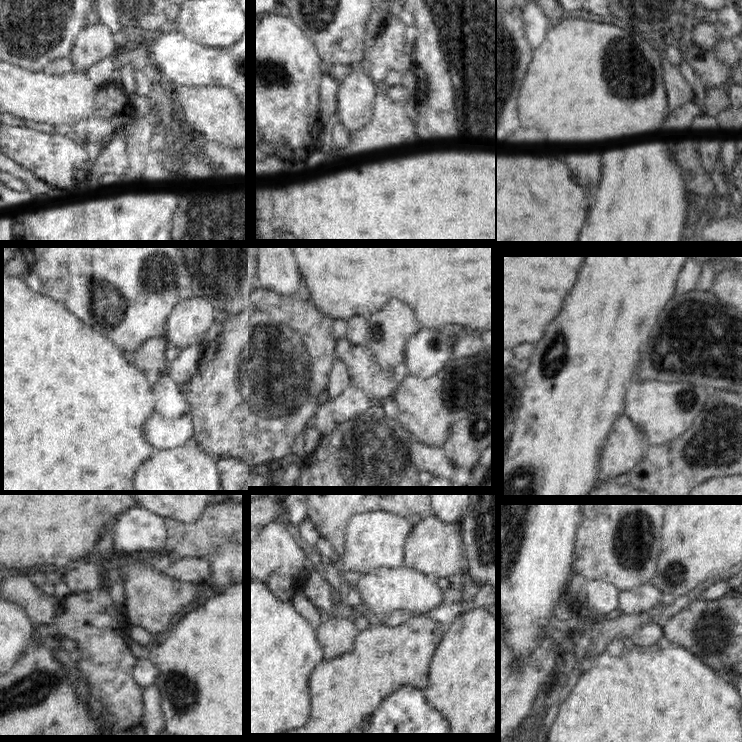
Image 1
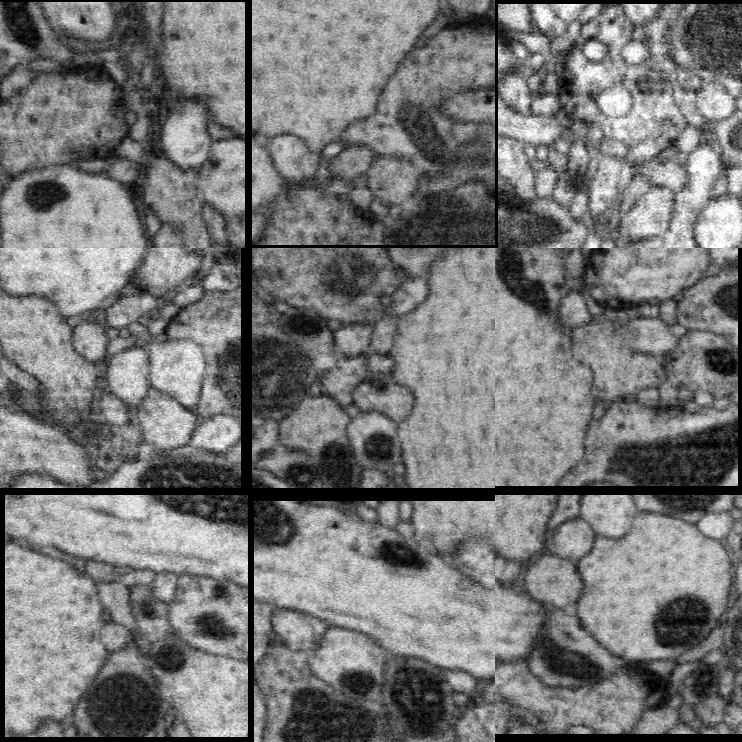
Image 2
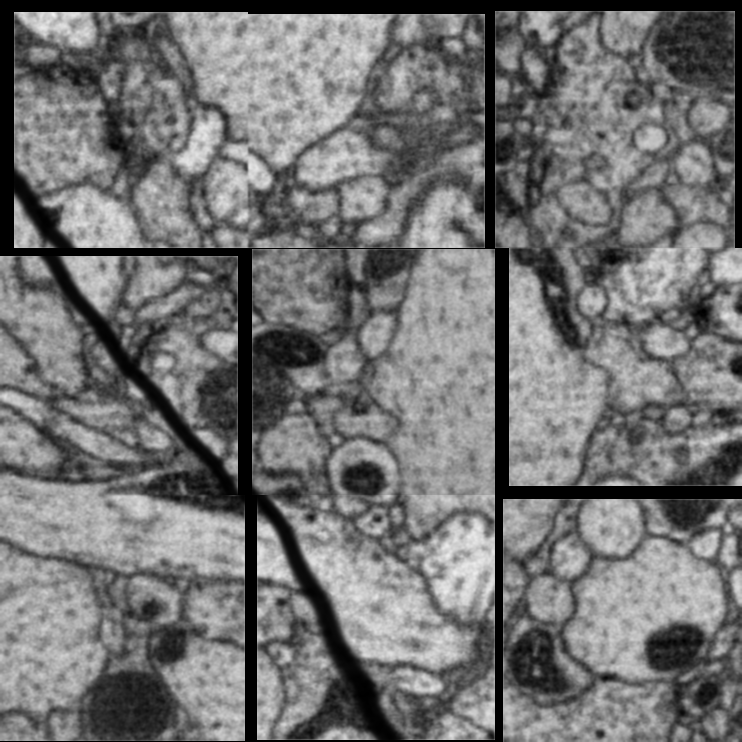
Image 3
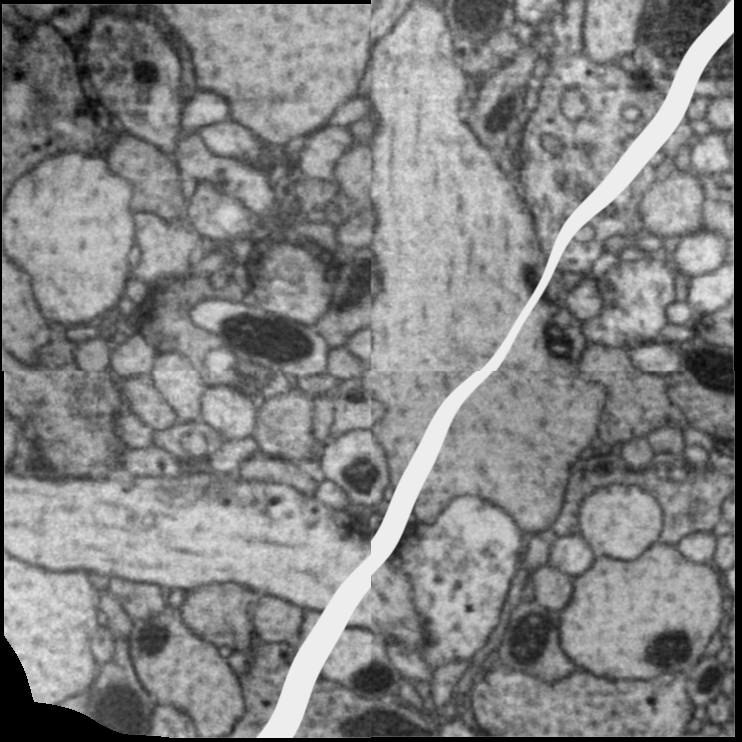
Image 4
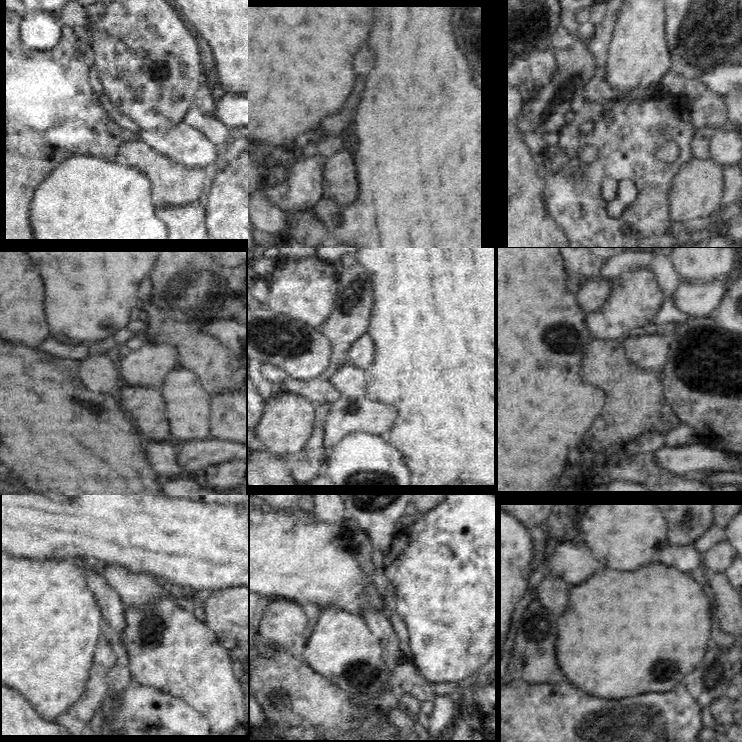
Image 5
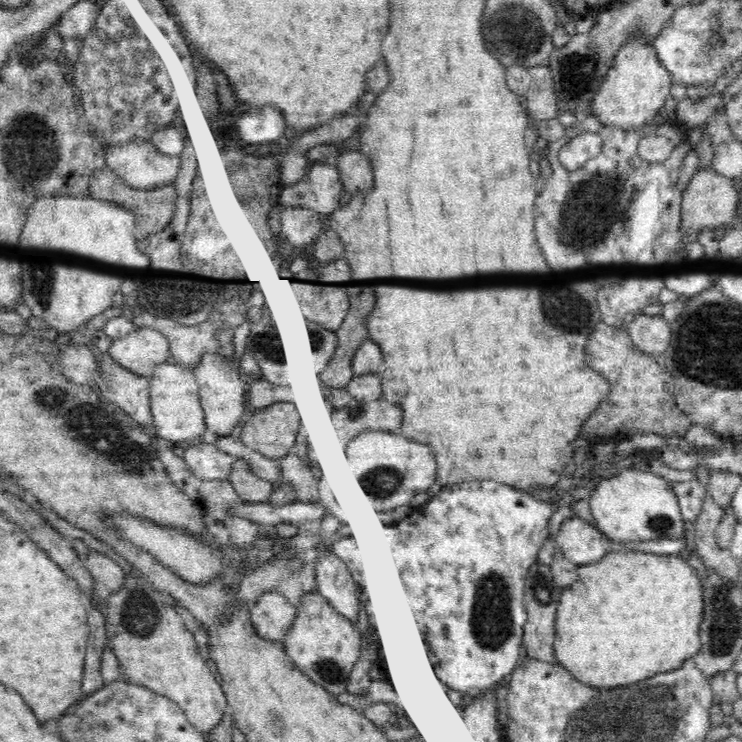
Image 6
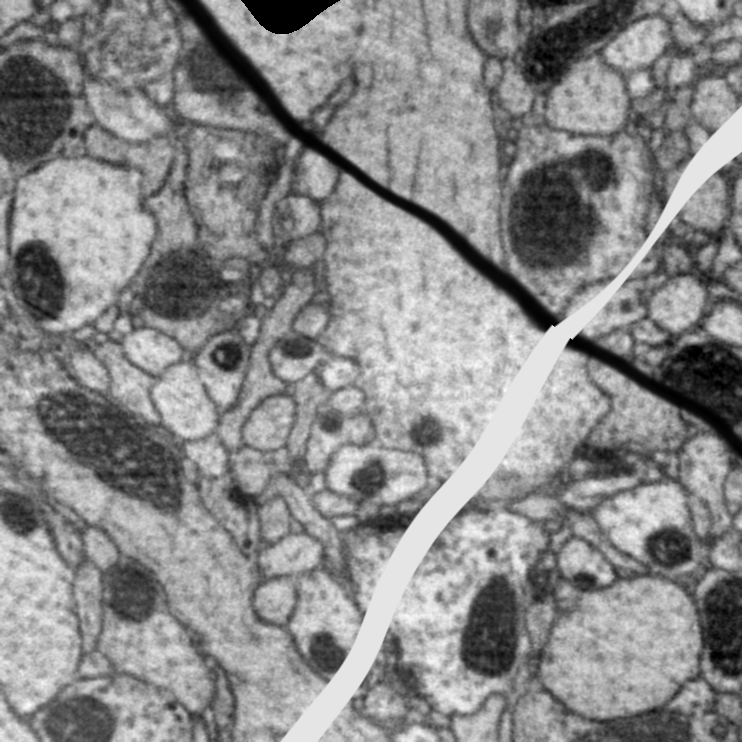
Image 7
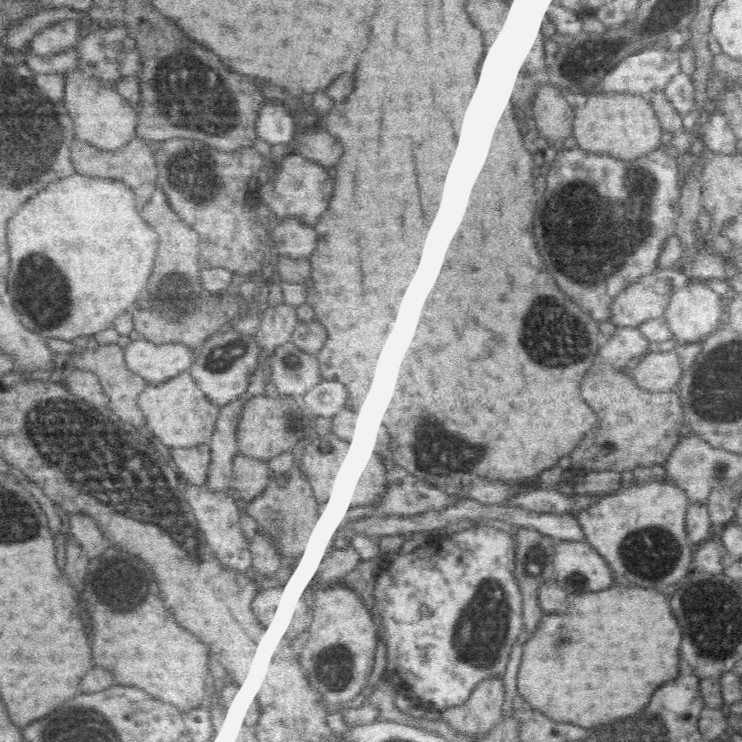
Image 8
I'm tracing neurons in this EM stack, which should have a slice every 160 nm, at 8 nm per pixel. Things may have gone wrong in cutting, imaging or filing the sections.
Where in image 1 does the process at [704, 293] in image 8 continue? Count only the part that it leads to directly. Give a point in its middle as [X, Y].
[215, 19]

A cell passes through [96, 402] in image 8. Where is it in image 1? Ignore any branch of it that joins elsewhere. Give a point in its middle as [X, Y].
[338, 636]

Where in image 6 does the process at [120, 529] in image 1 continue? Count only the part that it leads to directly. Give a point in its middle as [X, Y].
[264, 127]

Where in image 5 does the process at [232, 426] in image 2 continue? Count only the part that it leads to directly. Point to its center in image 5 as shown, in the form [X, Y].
[235, 417]

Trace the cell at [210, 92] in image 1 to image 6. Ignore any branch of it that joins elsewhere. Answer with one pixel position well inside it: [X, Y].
[708, 200]

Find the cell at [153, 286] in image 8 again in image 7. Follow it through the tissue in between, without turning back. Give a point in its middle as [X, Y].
[179, 281]

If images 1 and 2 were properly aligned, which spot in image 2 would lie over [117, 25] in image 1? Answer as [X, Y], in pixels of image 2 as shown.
[726, 120]

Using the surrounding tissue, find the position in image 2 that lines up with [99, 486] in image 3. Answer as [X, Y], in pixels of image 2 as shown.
[87, 480]

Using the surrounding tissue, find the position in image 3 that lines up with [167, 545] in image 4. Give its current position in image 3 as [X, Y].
[182, 541]

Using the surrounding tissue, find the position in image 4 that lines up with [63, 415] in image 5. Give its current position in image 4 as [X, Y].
[59, 400]

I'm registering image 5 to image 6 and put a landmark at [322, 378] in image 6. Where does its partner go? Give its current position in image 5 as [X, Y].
[310, 383]

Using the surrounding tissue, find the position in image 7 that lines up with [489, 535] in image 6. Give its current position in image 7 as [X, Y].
[491, 553]

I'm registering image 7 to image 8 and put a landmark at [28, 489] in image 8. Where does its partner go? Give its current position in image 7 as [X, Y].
[36, 489]

